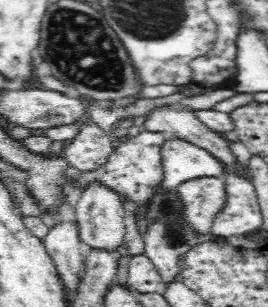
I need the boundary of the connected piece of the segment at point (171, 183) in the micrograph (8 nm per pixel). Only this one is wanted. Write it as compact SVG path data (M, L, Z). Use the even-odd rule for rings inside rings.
M171 138L161 150L163 180L159 186L162 191L174 191L178 184L186 180L200 178L224 178L226 168L221 160L209 150L197 145Z

